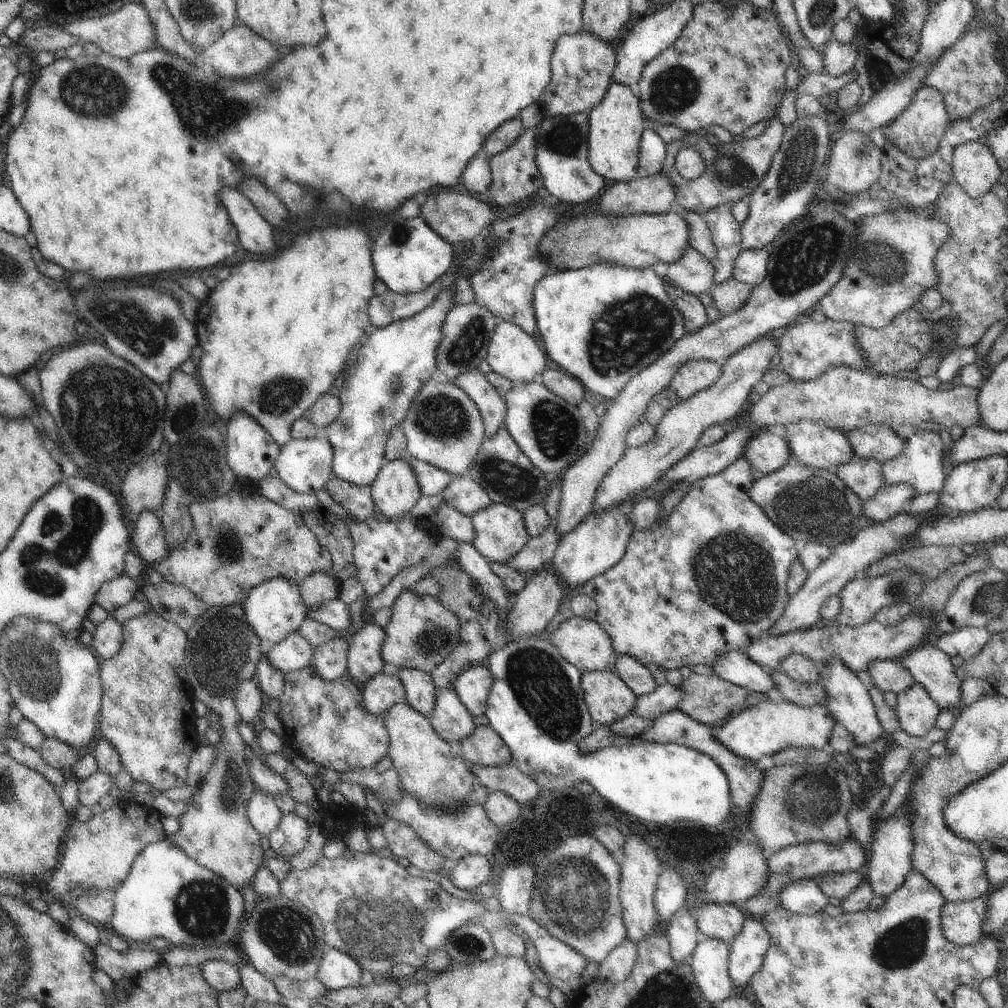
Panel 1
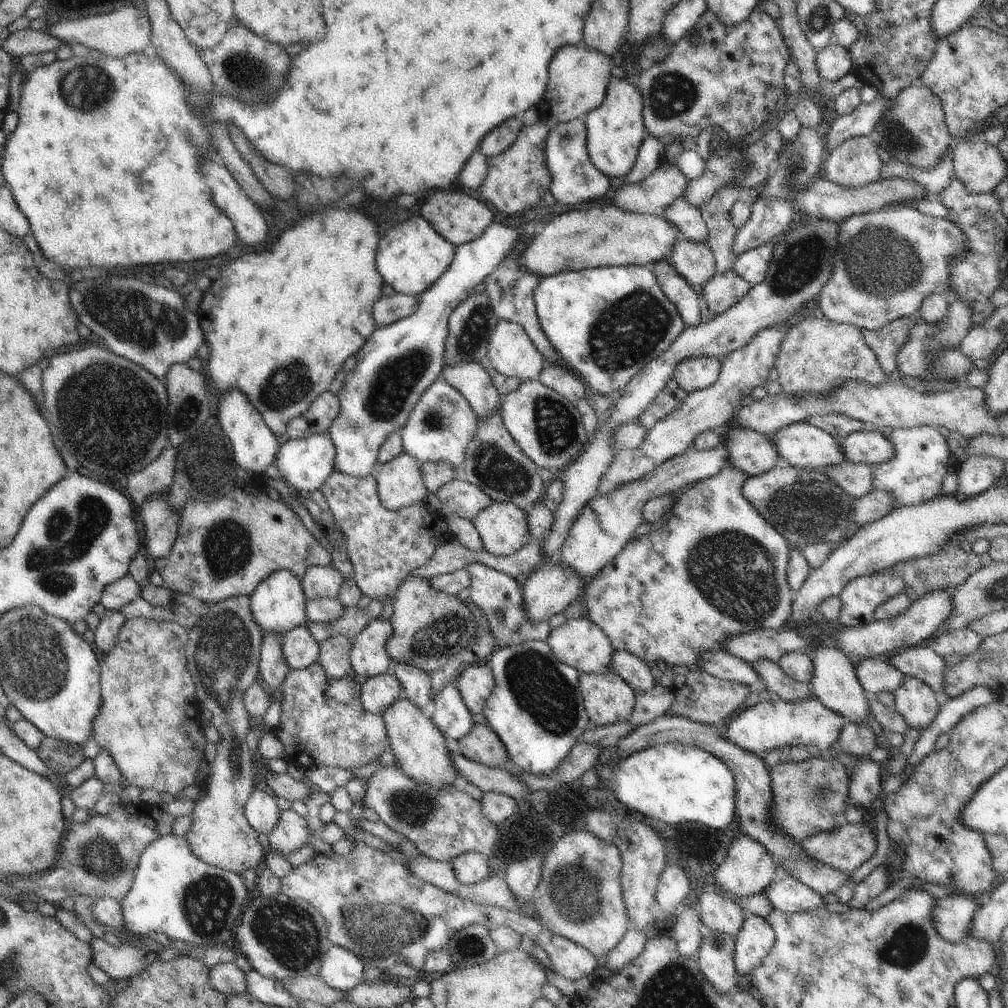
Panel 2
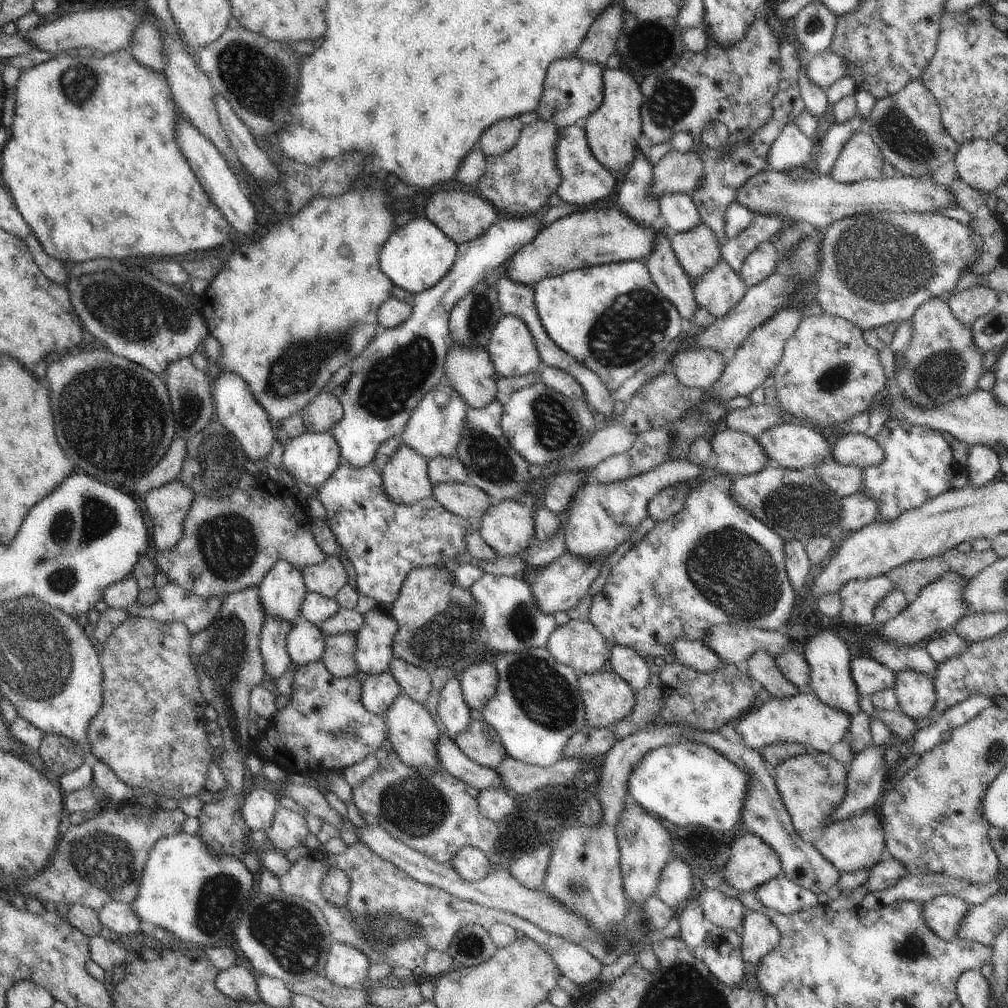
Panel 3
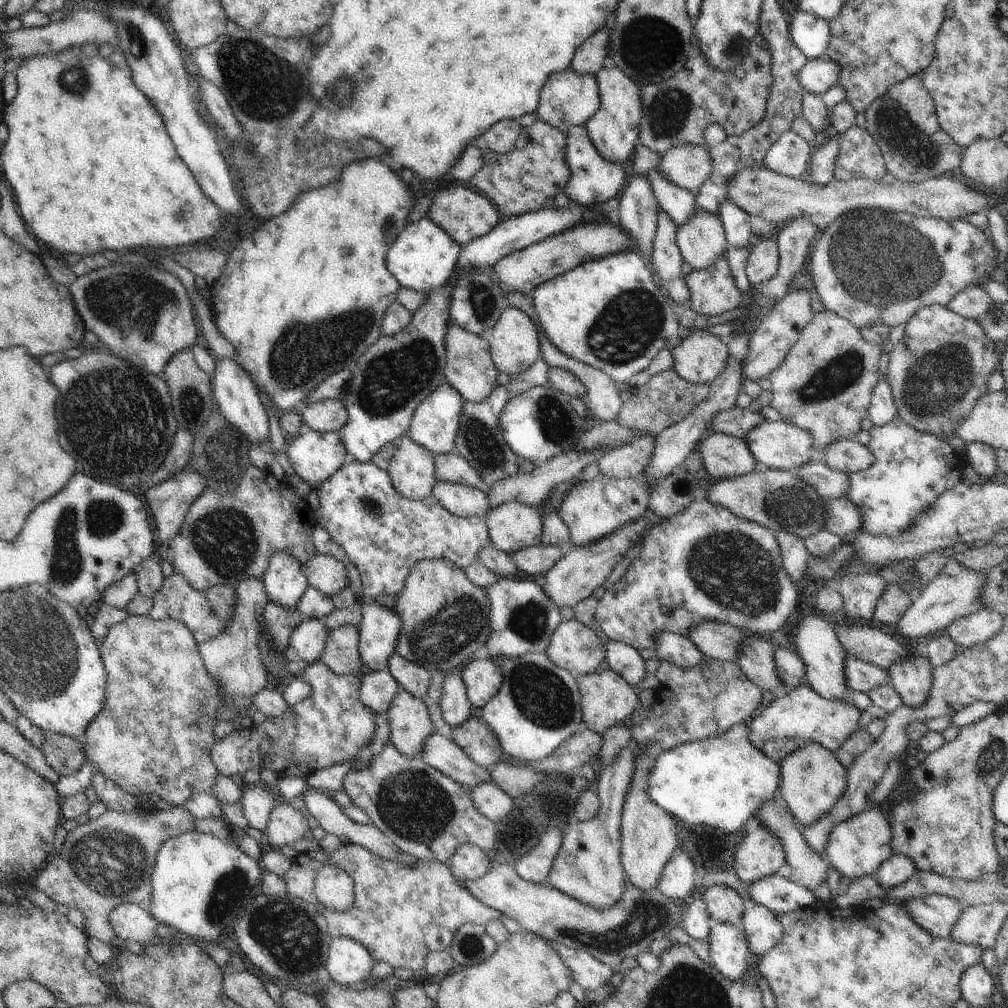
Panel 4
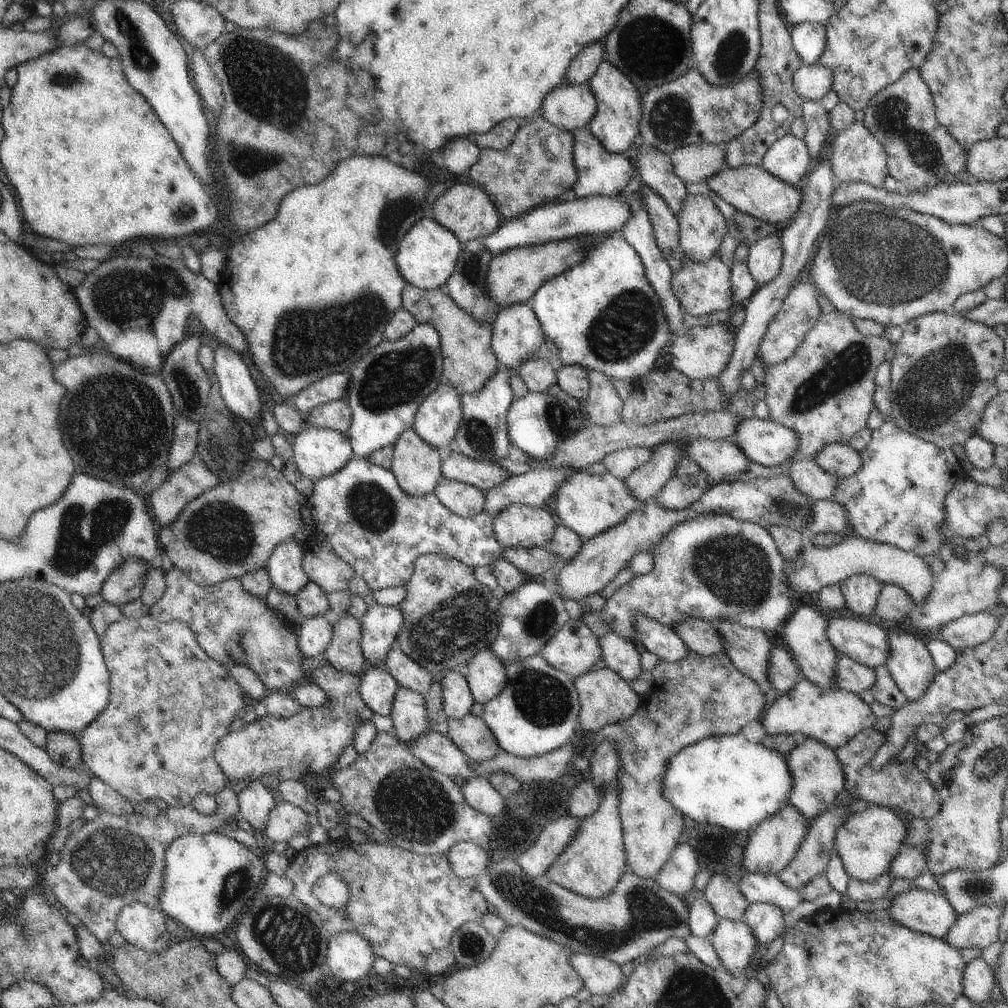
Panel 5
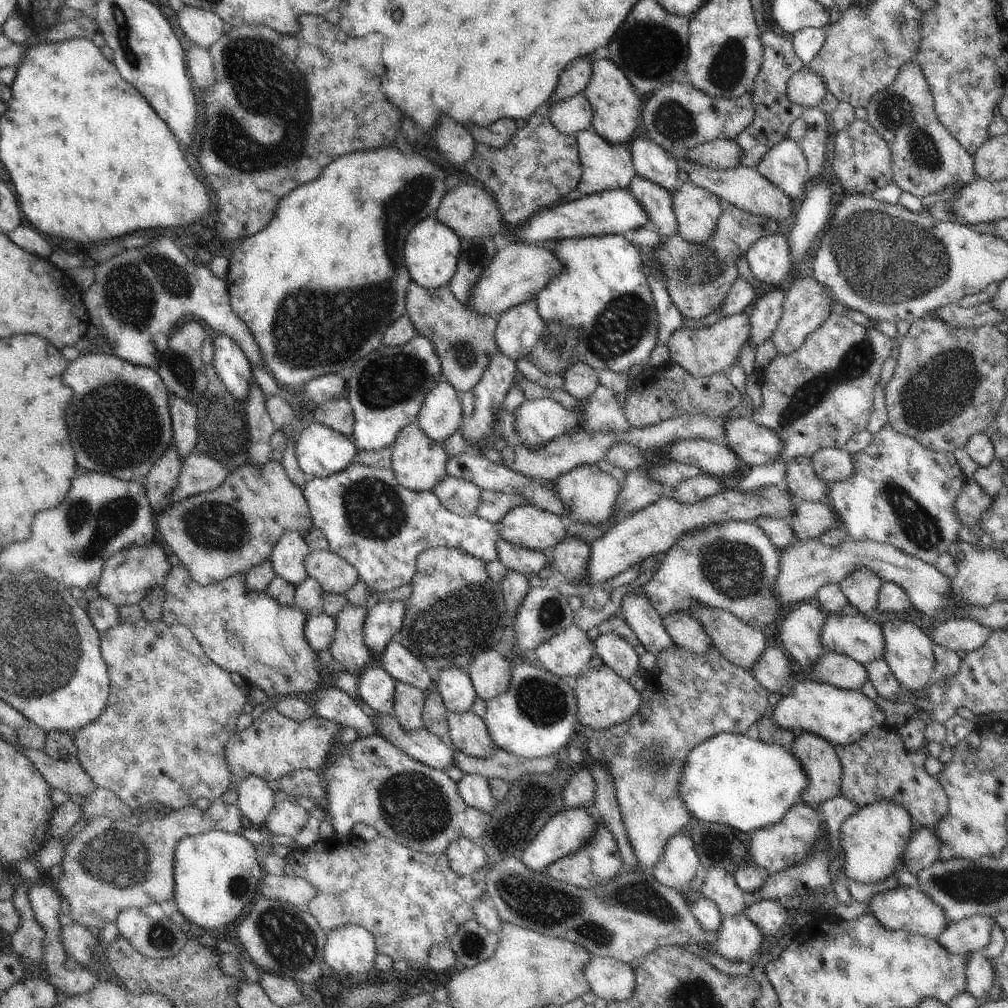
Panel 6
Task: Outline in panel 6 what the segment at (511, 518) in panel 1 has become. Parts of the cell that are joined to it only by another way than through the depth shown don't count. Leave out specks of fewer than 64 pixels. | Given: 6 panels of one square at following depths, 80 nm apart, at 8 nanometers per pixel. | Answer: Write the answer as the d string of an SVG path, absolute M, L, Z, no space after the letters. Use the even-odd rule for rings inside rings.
M528 503L512 508L496 529L512 545L550 554L567 536L566 525L564 518Z

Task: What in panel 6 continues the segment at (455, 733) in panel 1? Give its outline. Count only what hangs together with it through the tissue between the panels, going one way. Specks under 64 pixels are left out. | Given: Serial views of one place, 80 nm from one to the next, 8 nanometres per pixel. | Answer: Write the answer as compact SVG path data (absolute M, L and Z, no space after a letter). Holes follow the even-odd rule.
M456 666L441 669L433 688L440 692L444 707L450 714L464 714L471 711L476 700L469 674Z

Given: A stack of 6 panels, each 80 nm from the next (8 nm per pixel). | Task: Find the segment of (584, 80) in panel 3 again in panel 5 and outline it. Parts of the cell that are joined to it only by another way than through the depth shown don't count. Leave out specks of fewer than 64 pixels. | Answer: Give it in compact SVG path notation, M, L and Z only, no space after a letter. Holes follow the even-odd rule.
M563 82L546 95L539 113L559 129L573 133L588 125L596 111L597 102L590 82L583 85Z

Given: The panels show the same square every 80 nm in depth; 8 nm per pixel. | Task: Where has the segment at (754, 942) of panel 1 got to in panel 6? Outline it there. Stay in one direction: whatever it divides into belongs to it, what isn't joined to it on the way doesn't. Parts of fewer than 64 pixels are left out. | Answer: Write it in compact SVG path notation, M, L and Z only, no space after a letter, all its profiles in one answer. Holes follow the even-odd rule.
M765 899L748 907L744 914L750 922L754 922L754 926L758 926L763 935L777 934L787 926L786 921L789 917L786 908L773 899Z

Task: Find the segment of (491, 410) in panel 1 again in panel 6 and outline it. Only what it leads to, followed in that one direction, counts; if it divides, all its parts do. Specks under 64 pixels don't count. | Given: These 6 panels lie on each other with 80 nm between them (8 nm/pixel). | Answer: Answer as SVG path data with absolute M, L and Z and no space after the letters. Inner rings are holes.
M412 282L406 290L406 313L417 334L428 336L434 342L440 358L443 380L456 388L460 394L469 392L484 376L490 358L498 354L494 334L497 322L490 315L476 314L460 304L448 286L429 290Z

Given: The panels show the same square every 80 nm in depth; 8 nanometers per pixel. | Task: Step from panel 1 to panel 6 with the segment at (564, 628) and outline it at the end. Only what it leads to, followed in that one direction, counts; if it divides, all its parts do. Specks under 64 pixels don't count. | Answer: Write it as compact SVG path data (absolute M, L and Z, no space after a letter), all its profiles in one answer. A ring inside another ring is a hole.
M574 622L572 626L568 626L563 632L556 634L550 640L546 640L544 644L540 644L534 654L546 670L560 676L560 678L574 682L576 678L588 671L590 661L597 654L594 643L588 638L587 632L580 629Z

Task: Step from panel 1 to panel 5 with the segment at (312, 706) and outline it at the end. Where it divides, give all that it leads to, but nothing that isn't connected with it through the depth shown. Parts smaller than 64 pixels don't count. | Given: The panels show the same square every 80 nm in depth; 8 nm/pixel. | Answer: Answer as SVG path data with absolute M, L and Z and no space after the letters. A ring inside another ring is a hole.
M332 665L320 667L309 675L312 682L330 697L326 707L305 707L300 714L287 719L267 712L243 729L227 734L216 745L216 762L232 783L260 780L268 774L280 781L324 774L342 754L345 746L353 743L356 723L371 721L374 717L373 710L366 706L359 693L361 677L336 670Z

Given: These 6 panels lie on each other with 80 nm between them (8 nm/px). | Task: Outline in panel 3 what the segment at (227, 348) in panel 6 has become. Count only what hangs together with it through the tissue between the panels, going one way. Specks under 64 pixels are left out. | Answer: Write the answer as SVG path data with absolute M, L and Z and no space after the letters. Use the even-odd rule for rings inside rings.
M215 372L212 374L213 383L213 402L215 405L215 416L220 420L224 428L228 429L230 434L234 434L235 440L242 448L242 454L248 461L266 460L272 450L276 436L274 435L271 418L263 410L262 406L254 400L254 396L246 382L234 372Z

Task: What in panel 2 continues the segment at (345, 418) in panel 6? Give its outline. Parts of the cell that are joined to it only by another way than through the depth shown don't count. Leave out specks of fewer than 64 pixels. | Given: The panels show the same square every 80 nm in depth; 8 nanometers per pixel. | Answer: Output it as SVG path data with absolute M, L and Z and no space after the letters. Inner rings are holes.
M333 390L324 392L303 414L311 433L328 433L340 415L341 403Z

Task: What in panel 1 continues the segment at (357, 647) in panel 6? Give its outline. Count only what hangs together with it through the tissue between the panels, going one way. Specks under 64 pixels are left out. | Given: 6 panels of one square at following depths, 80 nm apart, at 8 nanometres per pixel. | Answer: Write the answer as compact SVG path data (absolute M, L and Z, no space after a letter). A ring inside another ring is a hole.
M337 636L314 650L311 668L326 681L338 680L347 676L347 655L349 639Z

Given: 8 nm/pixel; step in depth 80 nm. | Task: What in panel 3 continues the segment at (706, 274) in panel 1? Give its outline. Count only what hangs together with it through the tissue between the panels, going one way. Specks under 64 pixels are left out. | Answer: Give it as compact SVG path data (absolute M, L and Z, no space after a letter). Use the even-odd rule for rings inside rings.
M698 224L696 230L680 232L672 238L672 250L692 282L713 270L720 261L722 245L706 224Z

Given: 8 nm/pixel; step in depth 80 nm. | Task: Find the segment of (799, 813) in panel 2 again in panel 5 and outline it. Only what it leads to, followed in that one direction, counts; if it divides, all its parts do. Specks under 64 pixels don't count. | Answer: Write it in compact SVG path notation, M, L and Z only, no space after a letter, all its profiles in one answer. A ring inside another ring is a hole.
M804 737L788 754L788 764L793 776L793 789L788 804L794 805L809 821L830 809L844 795L845 774L835 750L819 740Z

